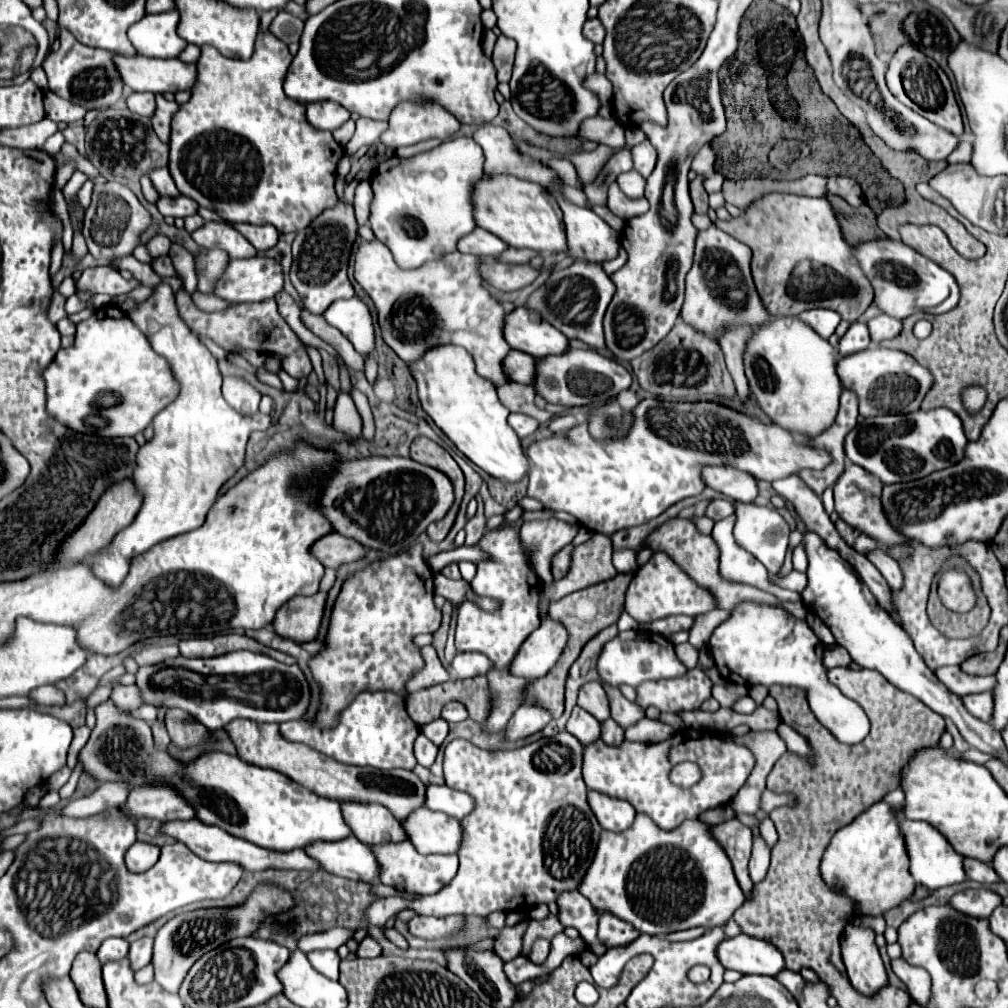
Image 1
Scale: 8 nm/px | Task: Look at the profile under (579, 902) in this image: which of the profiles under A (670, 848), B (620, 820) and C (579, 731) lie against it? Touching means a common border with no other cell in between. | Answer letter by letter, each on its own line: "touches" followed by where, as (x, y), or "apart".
A: touches (588, 900)
B: apart
C: apart

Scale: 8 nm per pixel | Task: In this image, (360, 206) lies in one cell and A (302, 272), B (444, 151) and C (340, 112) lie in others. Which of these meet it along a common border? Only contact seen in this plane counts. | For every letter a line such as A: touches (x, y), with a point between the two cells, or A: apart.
A: touches (353, 206)
B: touches (371, 200)
C: apart

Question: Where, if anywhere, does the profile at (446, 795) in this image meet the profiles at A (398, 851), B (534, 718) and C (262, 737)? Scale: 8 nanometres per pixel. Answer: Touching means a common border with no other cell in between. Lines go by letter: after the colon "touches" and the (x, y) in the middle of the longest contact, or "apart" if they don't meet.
A: apart
B: apart
C: touches (424, 795)

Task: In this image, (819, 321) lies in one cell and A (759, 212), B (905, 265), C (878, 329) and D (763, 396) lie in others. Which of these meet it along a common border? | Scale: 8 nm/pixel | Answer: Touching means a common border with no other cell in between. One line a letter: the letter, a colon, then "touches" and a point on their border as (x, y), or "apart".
A: touches (822, 308)
B: apart
C: apart
D: touches (811, 328)

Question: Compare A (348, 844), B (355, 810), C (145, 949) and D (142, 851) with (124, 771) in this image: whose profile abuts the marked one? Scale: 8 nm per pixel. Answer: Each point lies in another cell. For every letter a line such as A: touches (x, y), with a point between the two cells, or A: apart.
A: touches (327, 840)
B: touches (343, 818)
C: apart
D: apart

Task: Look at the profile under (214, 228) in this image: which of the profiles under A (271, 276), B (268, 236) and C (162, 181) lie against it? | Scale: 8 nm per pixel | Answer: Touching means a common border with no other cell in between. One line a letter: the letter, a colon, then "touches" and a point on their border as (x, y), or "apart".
A: touches (244, 258)
B: touches (245, 238)
C: apart

